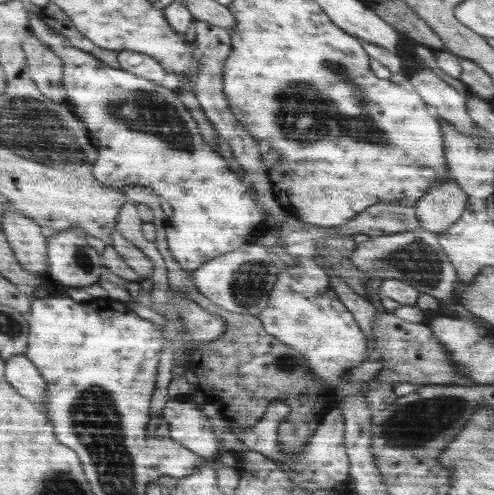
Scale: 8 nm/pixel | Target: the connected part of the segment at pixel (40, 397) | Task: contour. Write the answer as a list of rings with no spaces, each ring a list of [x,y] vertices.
[[[23,353],[13,356],[6,362],[8,380],[12,380],[12,386],[24,392],[24,396],[30,400],[36,400],[38,404],[44,404],[47,393],[47,385],[38,368]]]

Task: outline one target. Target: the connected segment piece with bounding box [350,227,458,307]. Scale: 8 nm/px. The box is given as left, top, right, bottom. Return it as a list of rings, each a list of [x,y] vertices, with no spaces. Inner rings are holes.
[[[422,227],[410,232],[372,237],[357,245],[356,251],[350,255],[350,262],[372,278],[396,278],[416,288],[419,294],[433,296],[449,307],[458,305],[453,298],[458,280],[456,269],[445,255],[437,236]]]

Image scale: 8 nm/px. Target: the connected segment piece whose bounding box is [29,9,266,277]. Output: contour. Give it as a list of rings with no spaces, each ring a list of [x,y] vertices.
[[[37,9],[30,10],[29,21],[31,34],[52,48],[63,61],[63,84],[67,89],[68,108],[88,124],[88,132],[92,132],[92,144],[100,148],[100,158],[94,164],[95,179],[122,191],[126,191],[126,186],[130,184],[142,184],[172,204],[174,214],[168,218],[170,228],[165,226],[165,231],[169,251],[180,269],[184,269],[191,277],[196,269],[209,260],[262,238],[266,233],[266,222],[257,204],[250,200],[246,184],[234,172],[230,172],[222,154],[204,142],[197,122],[174,90],[124,69],[112,68],[91,53],[74,48],[59,32],[54,32],[47,25]]]

